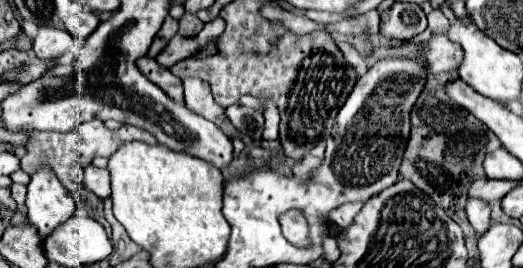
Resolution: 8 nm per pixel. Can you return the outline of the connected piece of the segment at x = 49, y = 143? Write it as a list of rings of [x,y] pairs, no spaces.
[[[100,120],[86,122],[84,126],[76,128],[76,132],[68,132],[68,134],[58,134],[58,132],[28,132],[28,134],[30,134],[30,142],[26,144],[28,154],[22,158],[22,170],[32,176],[42,166],[48,166],[58,176],[60,184],[70,192],[84,186],[84,168],[92,164],[92,160],[96,156],[110,156],[122,144],[132,142],[132,140],[140,140],[146,144],[158,144],[158,140],[142,128],[124,126],[120,130],[108,130],[104,122],[100,122]]]

